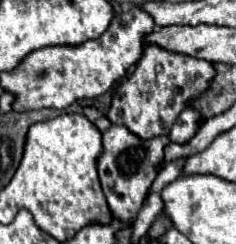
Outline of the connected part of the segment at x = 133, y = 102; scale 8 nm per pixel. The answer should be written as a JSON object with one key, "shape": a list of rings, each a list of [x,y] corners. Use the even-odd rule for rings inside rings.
{"shape":[[[147,46],[141,60],[137,62],[135,74],[123,80],[113,92],[113,104],[107,118],[111,124],[125,126],[141,140],[169,134],[169,128],[185,108],[185,102],[189,102],[193,94],[201,94],[201,90],[209,86],[209,78],[213,78],[211,62],[167,52],[159,46]]]}

